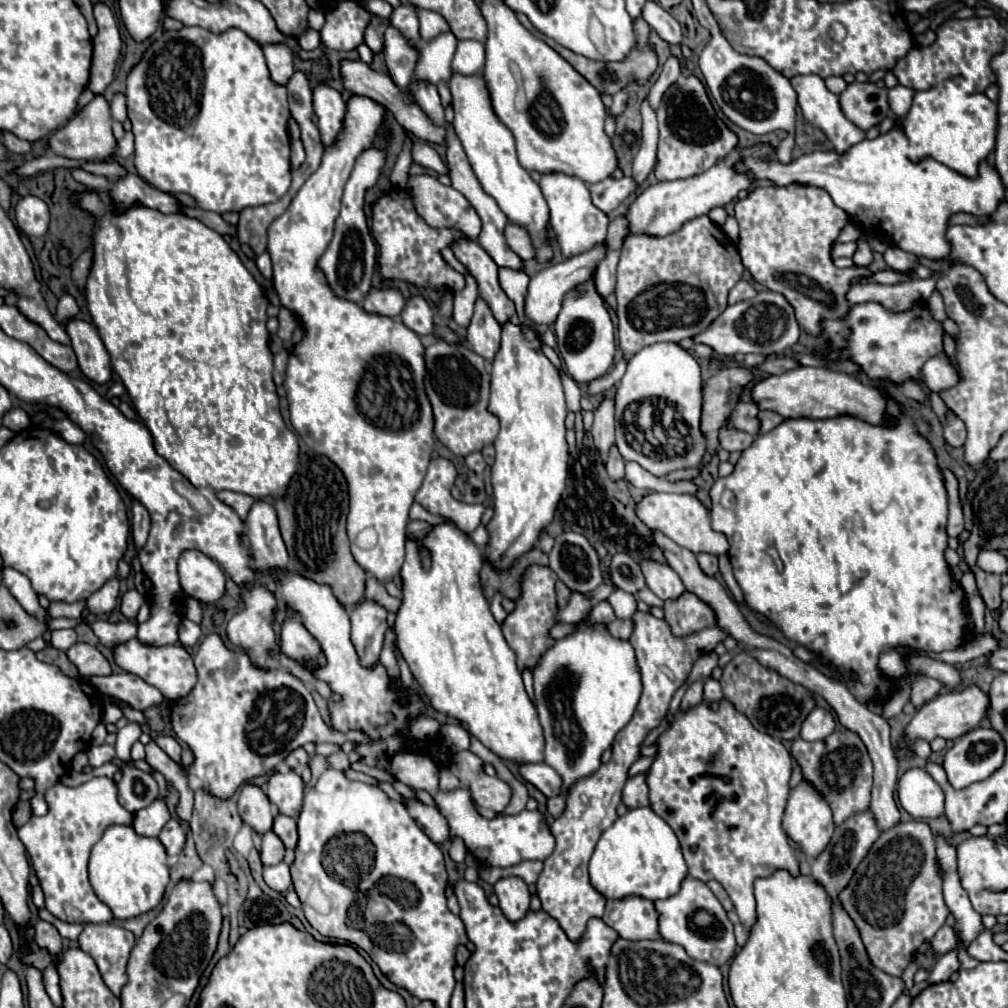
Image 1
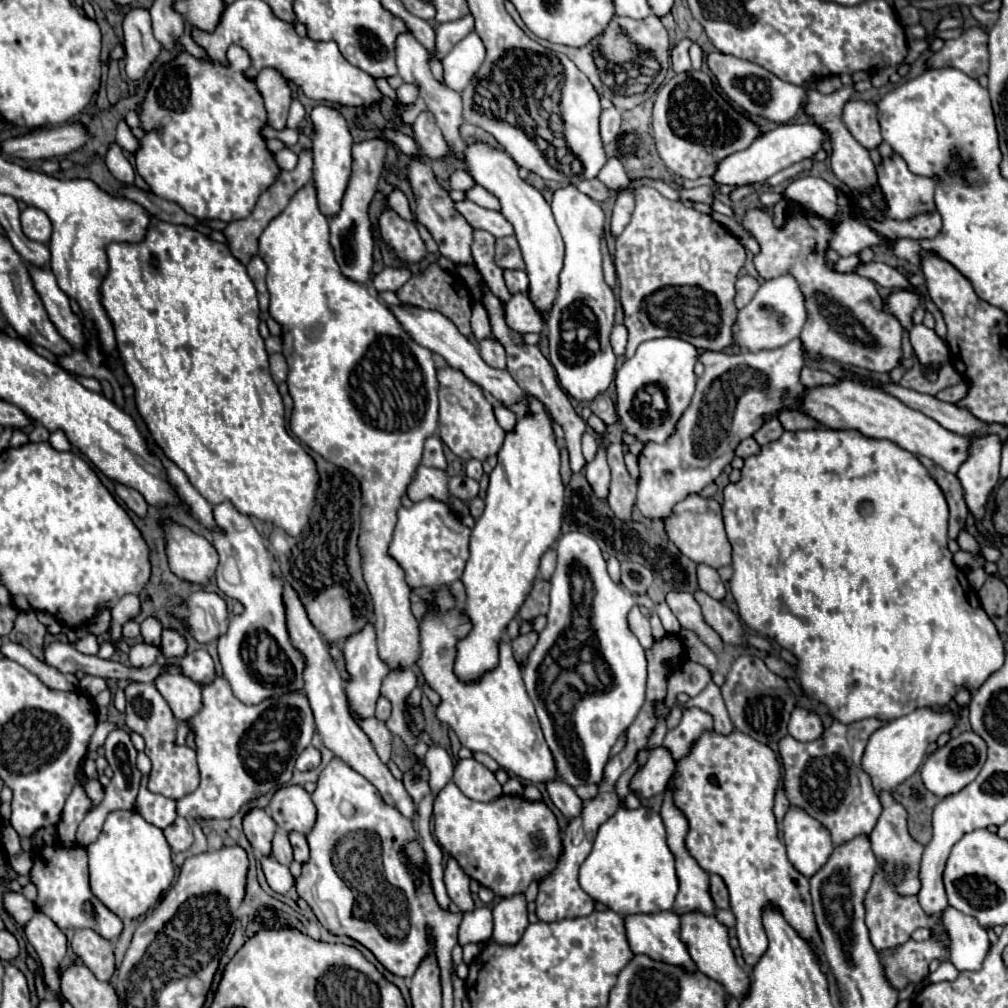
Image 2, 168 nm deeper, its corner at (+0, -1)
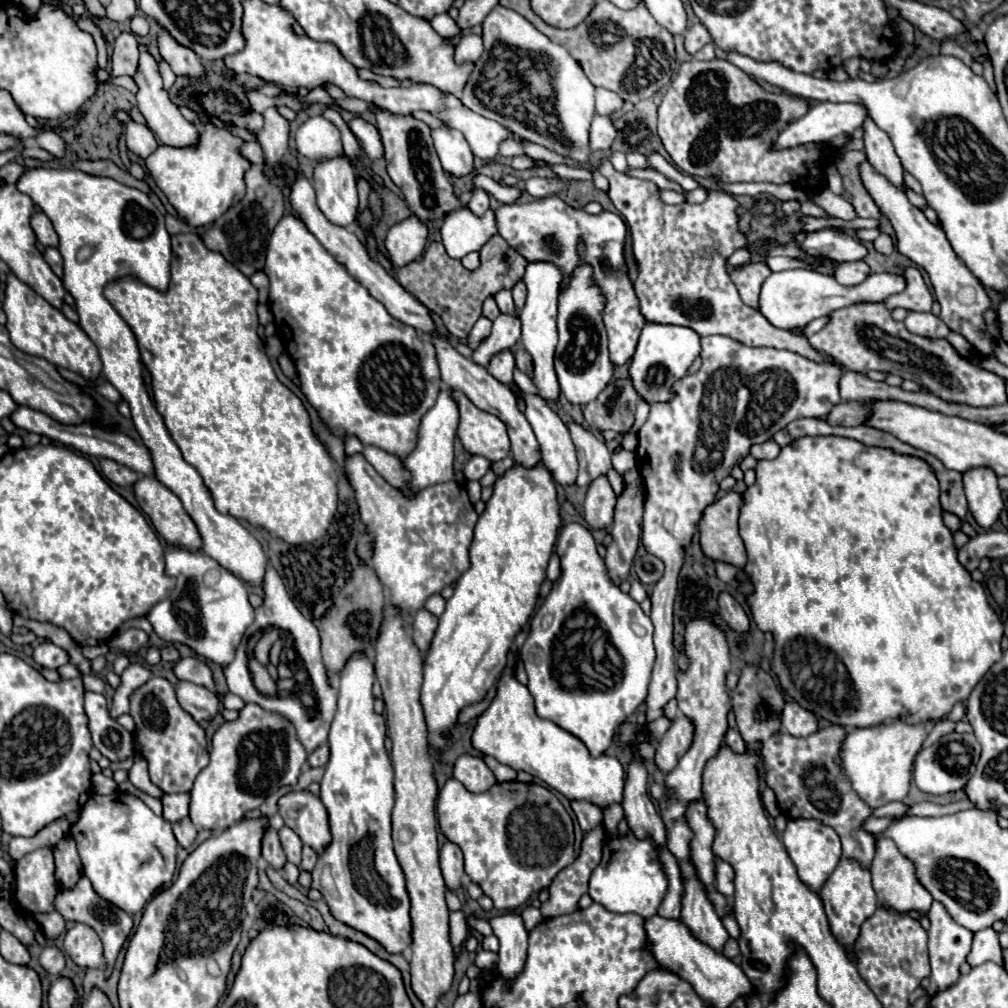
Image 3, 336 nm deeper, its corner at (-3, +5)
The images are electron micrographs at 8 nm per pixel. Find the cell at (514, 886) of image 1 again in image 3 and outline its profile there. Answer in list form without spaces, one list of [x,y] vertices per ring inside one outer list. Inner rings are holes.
[[[514,913],[492,917],[490,925],[494,929],[494,935],[500,939],[498,971],[500,971],[500,977],[506,981],[506,985],[510,985],[524,969],[528,933],[524,929],[522,917]]]

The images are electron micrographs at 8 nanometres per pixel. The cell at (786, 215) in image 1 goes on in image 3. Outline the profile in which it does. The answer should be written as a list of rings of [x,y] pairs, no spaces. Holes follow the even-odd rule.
[[[852,305],[852,309],[838,309],[830,315],[830,323],[808,337],[808,343],[820,351],[836,359],[844,369],[856,371],[856,373],[868,373],[868,371],[882,371],[892,373],[902,379],[910,379],[922,387],[926,387],[932,395],[950,401],[950,403],[966,403],[972,407],[990,407],[990,405],[1004,405],[1006,403],[1006,379],[986,371],[968,359],[964,359],[946,339],[930,339],[910,333],[902,321],[894,321],[890,317],[890,311],[886,305]]]

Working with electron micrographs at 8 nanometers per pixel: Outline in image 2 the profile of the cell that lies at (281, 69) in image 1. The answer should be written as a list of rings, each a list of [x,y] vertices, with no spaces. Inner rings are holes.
[[[267,67],[257,75],[255,83],[263,95],[263,103],[269,113],[269,125],[275,129],[285,127],[285,119],[291,105],[289,81],[281,75],[281,71]]]

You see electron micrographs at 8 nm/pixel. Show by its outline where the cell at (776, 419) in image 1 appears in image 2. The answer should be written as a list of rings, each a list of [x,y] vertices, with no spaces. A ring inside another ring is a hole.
[[[781,411],[779,413],[779,421],[783,425],[783,429],[787,431],[797,431],[797,429],[815,429],[817,421],[809,419],[807,415],[799,413],[799,411]]]

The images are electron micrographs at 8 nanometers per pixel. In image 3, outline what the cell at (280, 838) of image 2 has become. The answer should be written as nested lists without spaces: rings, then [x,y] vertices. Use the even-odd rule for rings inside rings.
[[[282,827],[278,831],[278,835],[280,835],[280,843],[282,843],[282,849],[284,849],[288,861],[294,865],[300,865],[300,853],[302,853],[300,837],[290,827]]]

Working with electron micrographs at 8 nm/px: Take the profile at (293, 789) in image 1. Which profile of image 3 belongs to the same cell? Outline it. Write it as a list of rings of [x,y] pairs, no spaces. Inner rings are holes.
[[[294,791],[284,795],[278,805],[280,817],[304,841],[304,845],[310,845],[316,853],[324,853],[332,843],[332,833],[328,811],[320,797],[314,797],[308,791]]]

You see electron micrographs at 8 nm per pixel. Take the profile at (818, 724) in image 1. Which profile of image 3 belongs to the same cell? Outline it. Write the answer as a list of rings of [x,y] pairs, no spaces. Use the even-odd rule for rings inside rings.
[[[788,701],[784,705],[780,719],[782,719],[784,729],[794,737],[808,737],[818,731],[816,717],[808,713],[806,709],[802,709],[800,705],[796,705],[796,701]]]

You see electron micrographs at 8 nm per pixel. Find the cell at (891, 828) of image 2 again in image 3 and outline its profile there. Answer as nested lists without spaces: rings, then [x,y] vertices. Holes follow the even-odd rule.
[[[878,839],[878,847],[876,847],[876,857],[872,861],[872,885],[876,891],[876,899],[878,905],[888,905],[896,911],[918,911],[920,915],[926,915],[930,905],[932,905],[932,895],[916,881],[916,875],[912,873],[912,861],[908,861],[906,857],[900,857],[900,853],[896,853],[896,845],[892,839]]]

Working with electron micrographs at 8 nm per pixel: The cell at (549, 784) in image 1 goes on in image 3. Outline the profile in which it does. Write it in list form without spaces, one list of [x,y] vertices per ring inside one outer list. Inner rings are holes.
[[[572,801],[572,809],[574,809],[574,813],[578,817],[578,823],[580,823],[584,833],[592,831],[592,829],[596,829],[598,825],[604,823],[602,811],[588,801]]]

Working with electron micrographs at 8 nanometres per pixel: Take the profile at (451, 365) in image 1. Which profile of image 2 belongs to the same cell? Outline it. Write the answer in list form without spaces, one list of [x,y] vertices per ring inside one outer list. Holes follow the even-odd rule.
[[[451,365],[437,369],[439,381],[439,437],[461,459],[487,459],[501,449],[505,431],[499,427],[485,391]]]

